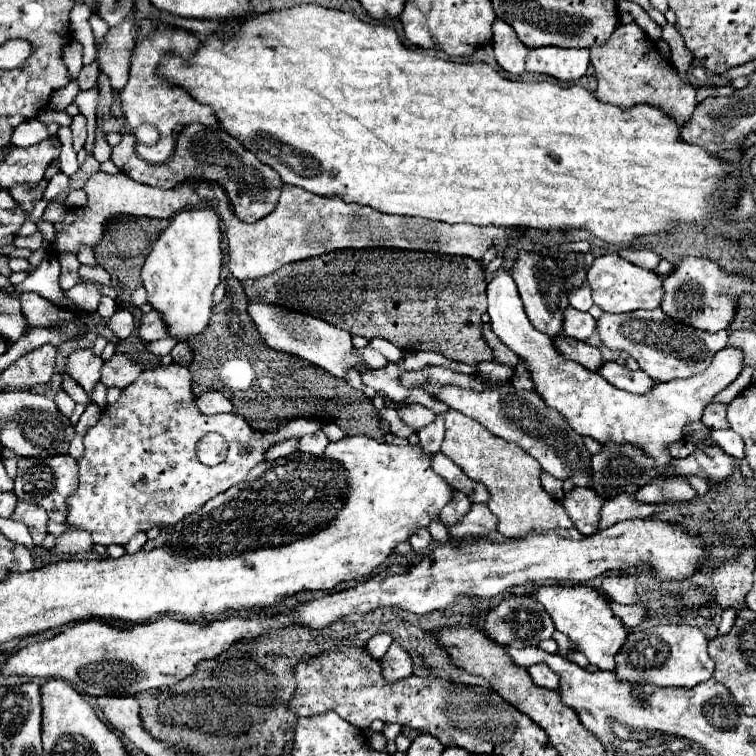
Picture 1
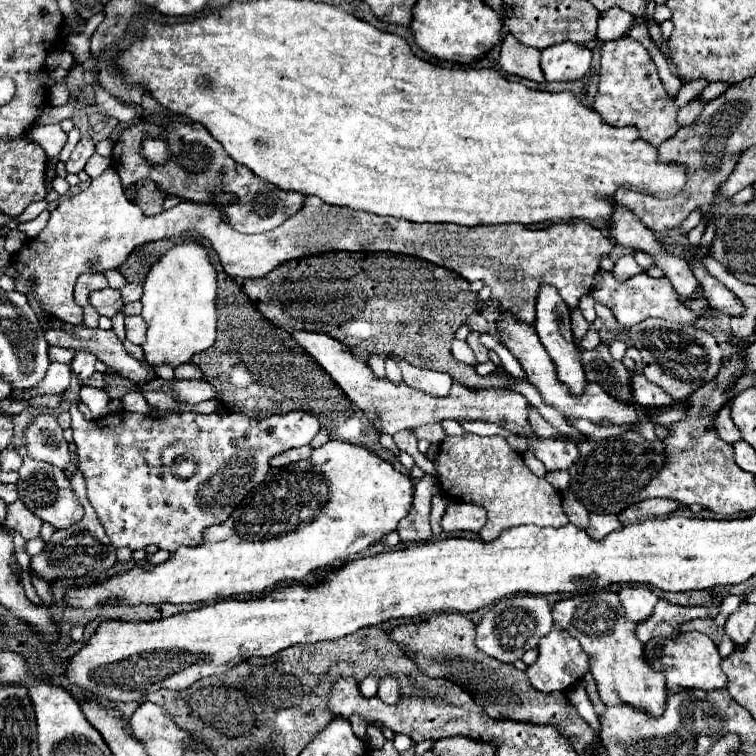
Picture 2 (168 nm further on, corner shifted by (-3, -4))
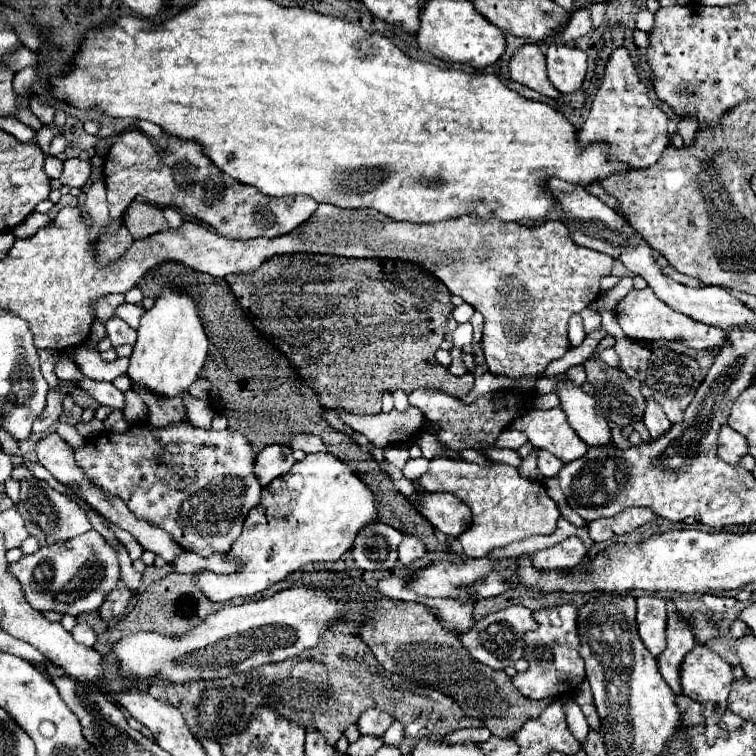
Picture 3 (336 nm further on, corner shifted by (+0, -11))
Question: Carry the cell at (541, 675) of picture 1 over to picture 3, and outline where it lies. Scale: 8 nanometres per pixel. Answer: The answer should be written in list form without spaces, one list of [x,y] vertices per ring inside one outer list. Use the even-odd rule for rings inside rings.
[[[558,605],[558,607],[540,607],[532,613],[538,623],[536,631],[524,633],[524,659],[528,661],[528,671],[512,677],[512,685],[530,699],[550,699],[564,691],[578,689],[584,681],[584,659],[580,655],[580,637],[578,637],[578,607],[576,605]]]

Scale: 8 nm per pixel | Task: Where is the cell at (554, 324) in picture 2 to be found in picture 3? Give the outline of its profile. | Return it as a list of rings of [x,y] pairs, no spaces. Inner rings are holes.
[[[570,381],[558,383],[556,393],[560,395],[560,401],[562,401],[560,407],[566,411],[568,423],[582,437],[582,441],[588,443],[588,447],[612,445],[608,423],[594,407],[594,399],[588,393],[584,393],[580,387],[572,385]]]

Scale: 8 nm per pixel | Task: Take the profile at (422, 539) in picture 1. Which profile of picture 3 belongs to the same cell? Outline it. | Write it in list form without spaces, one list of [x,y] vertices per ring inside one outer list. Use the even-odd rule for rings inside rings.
[[[404,535],[404,541],[402,541],[402,547],[398,549],[398,555],[400,555],[400,563],[404,567],[410,567],[416,559],[424,557],[426,549],[422,547],[422,541],[414,539],[412,535]]]

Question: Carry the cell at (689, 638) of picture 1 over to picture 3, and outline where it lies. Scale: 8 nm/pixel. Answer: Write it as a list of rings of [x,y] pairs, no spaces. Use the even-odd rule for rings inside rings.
[[[696,645],[694,651],[690,651],[682,663],[682,691],[684,691],[684,695],[688,695],[694,701],[698,701],[700,705],[704,705],[704,709],[716,717],[716,725],[706,725],[706,729],[710,733],[718,733],[718,735],[722,733],[718,723],[720,723],[720,717],[724,715],[724,711],[728,709],[728,693],[730,693],[732,681],[734,681],[732,665],[726,663],[718,653],[714,653],[706,645]]]

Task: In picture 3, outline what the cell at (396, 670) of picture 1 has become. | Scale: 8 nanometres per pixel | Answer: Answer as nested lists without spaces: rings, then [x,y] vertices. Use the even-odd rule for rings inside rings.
[[[368,709],[358,719],[358,731],[360,731],[360,735],[376,735],[376,737],[382,737],[384,731],[392,725],[392,721],[394,719],[388,713],[378,711],[378,709]]]

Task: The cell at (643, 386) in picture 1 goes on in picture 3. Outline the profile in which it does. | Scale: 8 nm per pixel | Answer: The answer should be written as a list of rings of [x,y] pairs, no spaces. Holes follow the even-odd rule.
[[[650,399],[648,405],[646,405],[644,423],[646,423],[648,431],[650,431],[650,439],[652,439],[652,441],[660,439],[660,437],[662,437],[666,431],[670,431],[670,427],[672,427],[672,423],[666,419],[664,411],[658,409],[658,405],[654,403],[654,399]]]

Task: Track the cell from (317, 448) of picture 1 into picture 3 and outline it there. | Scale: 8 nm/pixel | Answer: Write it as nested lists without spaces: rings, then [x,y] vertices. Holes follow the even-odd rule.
[[[270,445],[264,447],[254,459],[254,475],[260,485],[268,485],[278,475],[284,475],[286,469],[294,465],[292,449],[286,445]]]

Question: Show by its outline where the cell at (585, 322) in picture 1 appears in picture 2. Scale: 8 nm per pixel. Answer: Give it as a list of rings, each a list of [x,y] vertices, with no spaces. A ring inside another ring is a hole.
[[[591,326],[589,330],[587,330],[587,334],[581,338],[581,342],[579,342],[579,352],[585,352],[585,350],[593,350],[597,344],[599,344],[601,340],[599,340],[599,332]]]

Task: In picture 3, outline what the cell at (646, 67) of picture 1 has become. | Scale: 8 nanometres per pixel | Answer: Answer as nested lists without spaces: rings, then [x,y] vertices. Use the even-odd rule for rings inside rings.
[[[624,47],[614,49],[606,65],[602,85],[594,97],[590,115],[578,133],[578,145],[588,147],[592,143],[606,143],[608,159],[626,163],[632,169],[642,169],[642,167],[654,165],[662,157],[668,145],[666,125],[668,125],[668,119],[664,111],[660,111],[652,103],[646,91],[646,85],[636,75],[636,69],[628,51]]]

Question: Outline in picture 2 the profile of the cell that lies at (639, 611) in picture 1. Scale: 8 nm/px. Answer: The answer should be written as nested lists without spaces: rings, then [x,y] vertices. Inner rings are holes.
[[[659,600],[655,604],[653,616],[637,624],[637,638],[641,642],[649,642],[657,636],[673,636],[679,632],[679,624],[689,622],[693,618],[715,618],[719,608],[691,608],[691,606],[675,606],[667,600]]]

